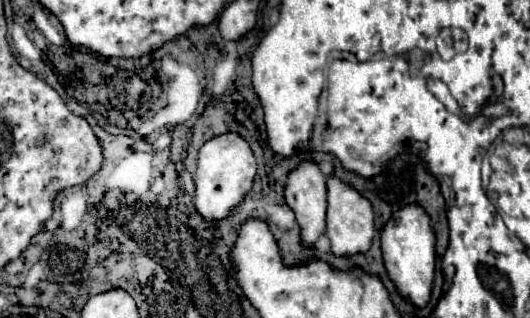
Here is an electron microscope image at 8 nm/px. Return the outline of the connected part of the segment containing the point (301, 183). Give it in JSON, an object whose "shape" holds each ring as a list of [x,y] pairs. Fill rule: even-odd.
{"shape":[[[308,159],[288,173],[286,203],[296,213],[296,221],[300,223],[300,235],[302,235],[304,245],[314,245],[320,233],[324,233],[326,229],[326,177],[322,175],[316,161]]]}

